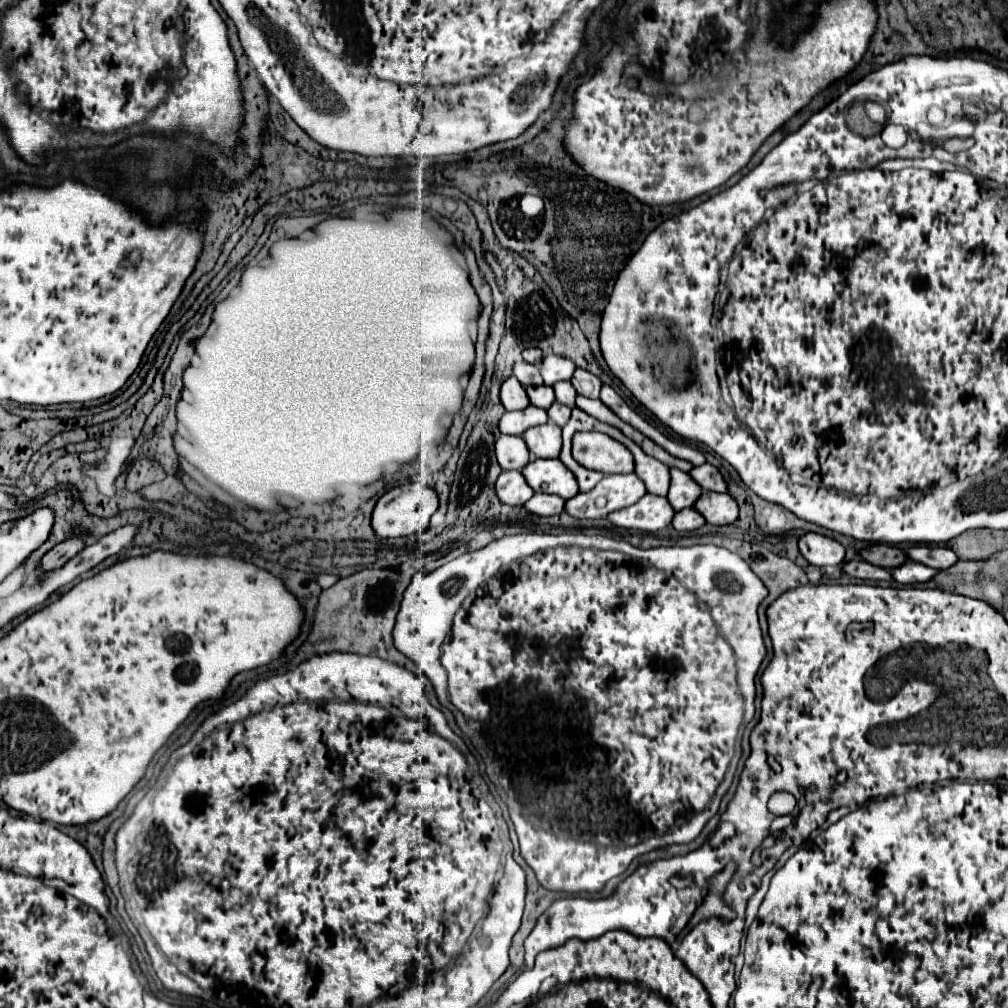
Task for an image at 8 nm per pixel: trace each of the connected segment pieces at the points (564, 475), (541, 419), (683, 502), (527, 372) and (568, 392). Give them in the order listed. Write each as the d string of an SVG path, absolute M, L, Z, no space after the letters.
M533 459L521 473L535 493L555 493L563 499L579 493L575 475L559 459Z
M529 405L523 411L505 413L499 421L499 429L501 429L501 433L507 433L507 435L523 435L525 429L535 427L535 425L543 425L547 421L549 421L549 417L547 417L545 409Z
M671 469L671 487L669 487L669 503L675 511L681 511L685 507L693 507L695 501L701 497L703 489L689 477L689 473Z
M515 363L513 367L513 375L521 381L521 385L529 387L529 385L541 385L543 379L541 379L541 373L539 373L539 367L533 367L529 363Z
M559 381L557 385L553 385L553 389L555 389L555 397L559 403L563 403L567 407L575 407L577 391L573 389L573 385L569 381Z

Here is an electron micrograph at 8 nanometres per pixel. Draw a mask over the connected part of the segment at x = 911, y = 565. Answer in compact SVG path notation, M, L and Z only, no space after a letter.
M907 561L905 565L901 565L899 569L893 569L893 579L897 583L905 583L905 585L911 585L911 583L927 583L929 579L933 579L939 571L937 569L931 569L927 565L921 565L921 563L915 563L915 561Z

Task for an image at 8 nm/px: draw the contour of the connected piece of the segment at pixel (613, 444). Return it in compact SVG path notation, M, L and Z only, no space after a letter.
M575 433L573 457L587 469L601 473L633 473L631 451L605 433Z

